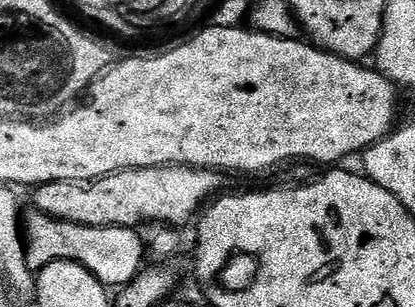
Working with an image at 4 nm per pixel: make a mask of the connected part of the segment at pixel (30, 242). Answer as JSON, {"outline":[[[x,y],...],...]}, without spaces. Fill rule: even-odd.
{"outline":[[[37,209],[31,210],[31,212],[23,220],[26,260],[30,271],[37,273],[56,260],[72,260],[84,265],[107,288],[120,289],[134,280],[143,270],[146,243],[135,228],[84,226],[82,223],[54,219]]]}

